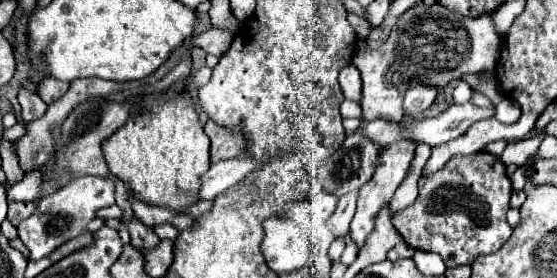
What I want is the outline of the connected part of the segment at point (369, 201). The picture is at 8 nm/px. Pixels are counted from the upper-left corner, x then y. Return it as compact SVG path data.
M397 142L397 144L391 144L391 146L387 146L387 148L383 150L381 160L379 160L381 164L377 166L375 174L371 176L371 180L369 180L369 182L361 188L361 192L359 192L357 212L355 212L355 218L353 218L353 222L351 222L351 236L353 236L353 240L355 240L357 246L363 246L367 234L369 234L369 232L373 230L373 226L375 226L375 216L377 216L379 208L381 208L383 204L387 204L387 202L393 198L397 186L403 182L403 178L405 178L409 166L411 166L413 154L415 154L415 144L411 144L411 142Z

